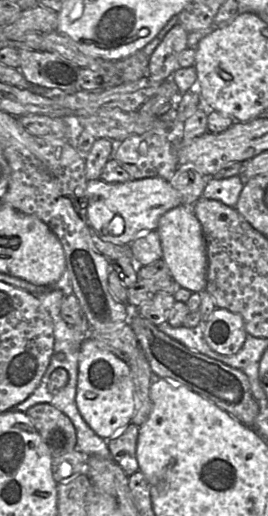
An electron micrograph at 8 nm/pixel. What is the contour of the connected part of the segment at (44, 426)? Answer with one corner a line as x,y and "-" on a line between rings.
47,403
36,404
27,412
34,427
52,457
76,450
77,436
72,421
60,410

